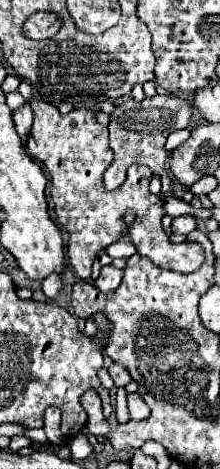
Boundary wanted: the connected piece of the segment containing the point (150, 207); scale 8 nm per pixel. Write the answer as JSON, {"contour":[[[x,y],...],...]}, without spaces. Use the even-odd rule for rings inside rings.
{"contour":[[[30,101],[30,107],[34,111],[34,123],[32,123],[32,131],[28,135],[28,143],[26,143],[26,151],[30,153],[32,159],[36,159],[38,163],[42,163],[46,167],[46,171],[52,177],[54,189],[52,189],[52,201],[54,201],[54,211],[56,211],[56,219],[60,223],[60,227],[68,233],[68,259],[74,272],[82,280],[91,277],[92,263],[96,259],[96,253],[106,249],[110,243],[114,243],[120,237],[128,237],[136,251],[142,257],[148,257],[152,263],[156,263],[162,269],[172,269],[178,273],[192,273],[200,267],[200,263],[204,261],[204,251],[200,243],[172,243],[168,239],[168,235],[162,231],[160,227],[160,219],[164,217],[162,211],[162,199],[158,195],[152,195],[148,185],[152,181],[152,171],[148,167],[142,165],[130,165],[128,167],[128,175],[122,187],[108,191],[104,187],[102,175],[104,171],[110,167],[112,163],[112,149],[108,145],[108,127],[100,125],[94,119],[94,113],[90,109],[74,109],[68,115],[60,115],[60,111],[46,101]],[[132,211],[134,213],[134,223],[126,225],[124,215]]]}

